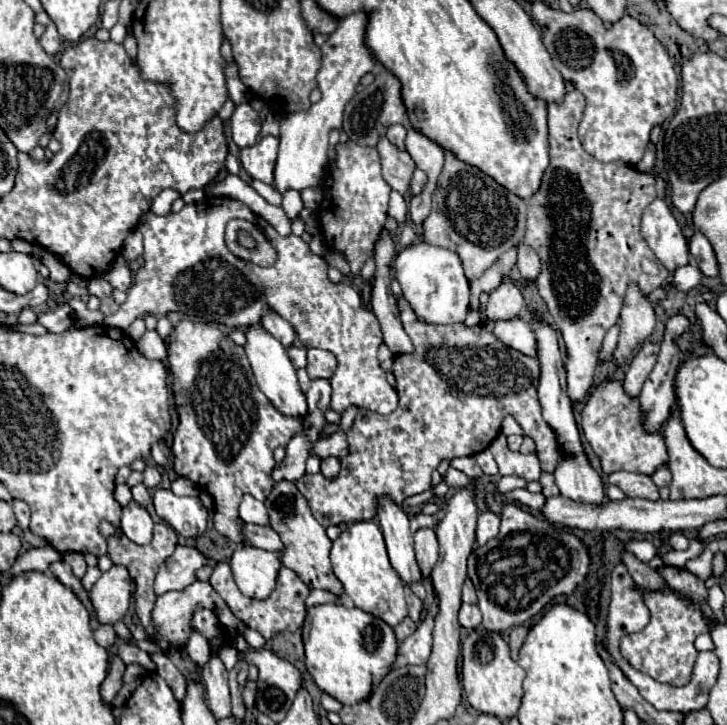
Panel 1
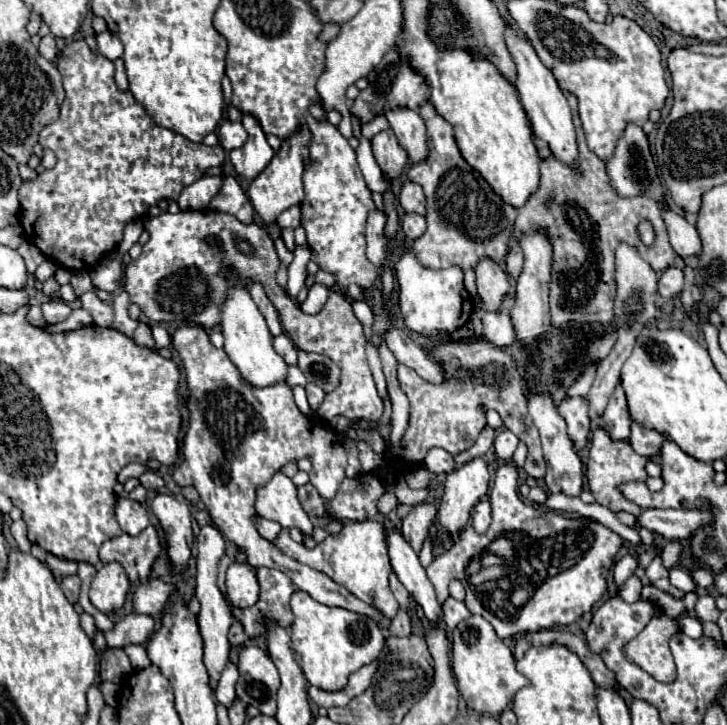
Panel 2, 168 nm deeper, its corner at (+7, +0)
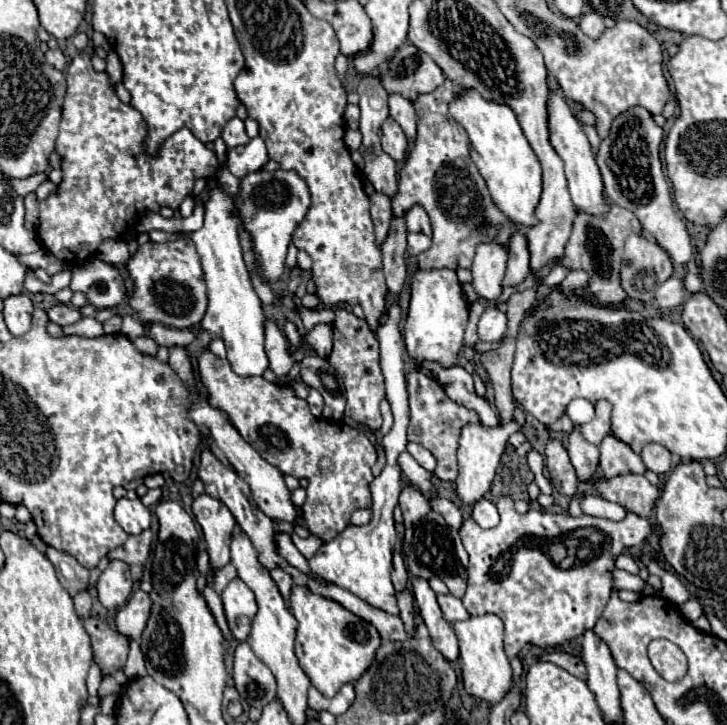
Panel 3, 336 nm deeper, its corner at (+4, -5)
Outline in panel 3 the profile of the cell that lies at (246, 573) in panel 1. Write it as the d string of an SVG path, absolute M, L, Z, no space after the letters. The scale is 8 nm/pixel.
M234 579L228 583L228 587L222 591L222 603L228 619L228 627L236 641L246 641L250 635L252 619L258 611L254 593L240 581Z

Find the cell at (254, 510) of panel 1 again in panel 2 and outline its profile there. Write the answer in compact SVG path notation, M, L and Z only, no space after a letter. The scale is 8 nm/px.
M255 516L255 528L257 528L257 532L259 532L263 538L267 538L267 540L275 540L277 534L281 532L281 526L279 526L277 522L265 520L265 518L261 518L261 516Z

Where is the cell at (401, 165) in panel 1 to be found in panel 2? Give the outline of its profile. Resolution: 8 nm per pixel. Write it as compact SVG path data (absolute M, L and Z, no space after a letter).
M393 130L379 132L371 138L373 156L389 180L395 180L403 174L407 166L407 152L399 146Z

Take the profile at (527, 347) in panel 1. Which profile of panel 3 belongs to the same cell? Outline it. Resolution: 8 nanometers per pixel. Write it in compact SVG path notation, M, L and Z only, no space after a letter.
M486 307L478 321L478 339L498 343L506 333L506 315L498 307Z

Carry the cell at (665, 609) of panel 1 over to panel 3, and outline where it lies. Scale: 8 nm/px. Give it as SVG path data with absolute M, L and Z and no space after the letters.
M654 639L648 647L648 655L650 655L654 669L666 681L678 681L686 675L686 669L688 669L686 655L672 641Z

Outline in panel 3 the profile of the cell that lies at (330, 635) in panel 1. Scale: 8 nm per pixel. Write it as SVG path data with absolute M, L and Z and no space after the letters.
M302 585L292 587L290 609L298 619L296 657L312 685L322 695L334 697L344 683L354 683L354 679L370 667L370 659L374 659L374 651L380 647L380 635L362 617Z

